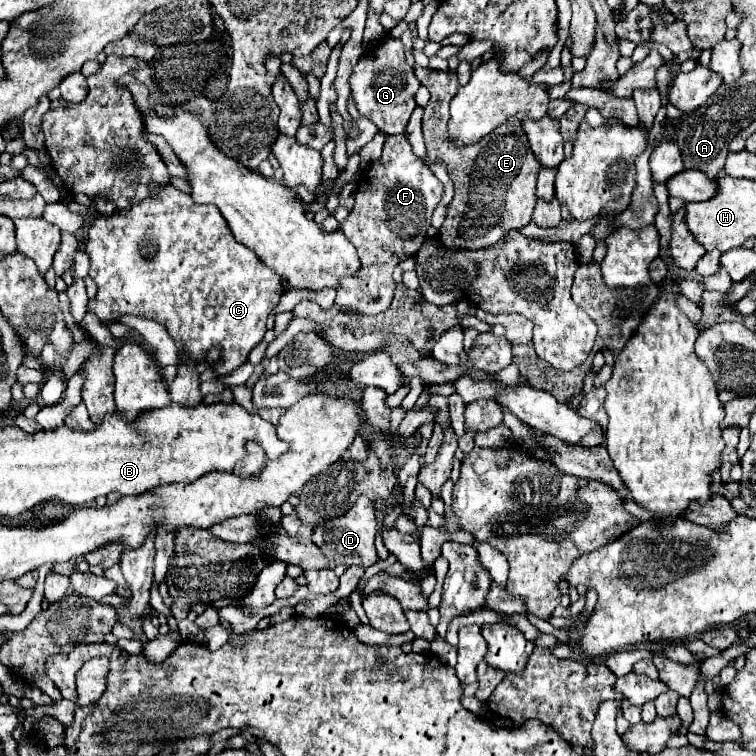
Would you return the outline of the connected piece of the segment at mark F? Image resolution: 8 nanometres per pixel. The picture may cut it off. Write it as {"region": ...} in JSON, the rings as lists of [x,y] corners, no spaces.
{"region":[[[404,134],[400,136],[390,136],[384,144],[382,156],[378,160],[374,160],[360,176],[358,180],[358,190],[354,196],[354,208],[350,210],[350,214],[346,216],[346,220],[340,222],[340,230],[344,232],[344,236],[356,246],[358,258],[360,258],[360,274],[358,278],[352,278],[352,286],[344,286],[344,280],[338,288],[338,296],[336,302],[344,308],[350,306],[350,310],[358,312],[358,314],[380,314],[384,310],[388,310],[392,298],[394,298],[394,280],[392,280],[392,270],[396,268],[396,264],[408,256],[414,256],[422,242],[424,242],[424,234],[430,228],[430,218],[434,208],[438,206],[440,198],[442,198],[442,182],[430,172],[430,168],[412,152],[412,146],[408,142],[408,138]]]}

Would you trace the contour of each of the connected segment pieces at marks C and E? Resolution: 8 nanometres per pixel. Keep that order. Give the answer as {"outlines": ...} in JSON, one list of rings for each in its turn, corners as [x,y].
{"outlines":[[[[160,186],[160,190],[158,190],[156,194],[150,194],[150,196],[148,196],[146,200],[142,200],[142,202],[134,202],[128,210],[114,210],[112,214],[100,214],[100,212],[94,214],[94,220],[92,220],[90,230],[88,230],[86,254],[90,256],[90,278],[92,278],[92,280],[96,282],[96,286],[98,286],[98,294],[96,294],[94,300],[90,300],[88,310],[94,312],[94,314],[102,320],[104,326],[108,326],[110,320],[116,322],[122,314],[138,314],[138,316],[156,320],[156,322],[160,322],[160,324],[164,324],[164,326],[168,328],[168,334],[174,338],[176,346],[178,346],[178,348],[184,346],[184,348],[188,350],[188,354],[190,354],[192,358],[196,358],[198,362],[204,360],[204,356],[206,356],[206,352],[208,352],[210,346],[220,346],[220,348],[222,348],[222,358],[220,358],[220,362],[218,362],[216,368],[214,368],[214,372],[218,372],[218,374],[228,374],[228,372],[236,370],[238,366],[242,366],[242,364],[248,360],[250,350],[252,350],[258,342],[264,340],[264,334],[266,334],[266,318],[268,318],[268,314],[276,308],[276,304],[278,304],[278,300],[280,300],[280,294],[282,294],[282,290],[284,290],[284,280],[276,274],[276,270],[268,270],[268,266],[264,266],[264,264],[256,258],[256,254],[254,254],[252,250],[248,250],[246,246],[240,246],[240,244],[234,240],[234,236],[232,236],[232,232],[230,232],[224,216],[220,214],[220,210],[218,210],[216,206],[212,206],[212,204],[198,204],[198,202],[192,200],[190,194],[186,194],[186,192],[182,192],[182,190],[176,190],[174,186]]],[[[414,66],[414,72],[422,86],[430,90],[430,102],[424,108],[422,132],[428,148],[426,164],[442,160],[448,166],[448,174],[454,182],[454,200],[450,202],[446,220],[440,230],[440,242],[444,246],[478,250],[496,244],[504,232],[512,228],[524,228],[536,204],[536,178],[540,172],[540,162],[528,146],[528,138],[520,122],[504,122],[480,138],[472,146],[452,146],[448,142],[448,120],[450,120],[450,100],[458,90],[458,76],[454,70],[434,72],[430,68]]]]}

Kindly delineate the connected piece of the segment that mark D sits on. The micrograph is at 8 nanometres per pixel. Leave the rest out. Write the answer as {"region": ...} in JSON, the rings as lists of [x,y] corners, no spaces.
{"region":[[[360,496],[346,514],[338,516],[338,518],[332,518],[328,522],[322,522],[320,526],[316,526],[316,530],[312,532],[312,540],[324,552],[324,556],[330,562],[334,562],[334,564],[372,566],[372,564],[378,562],[376,548],[374,548],[374,536],[376,536],[376,532],[378,532],[378,528],[376,528],[374,506],[368,500],[368,496]]]}

